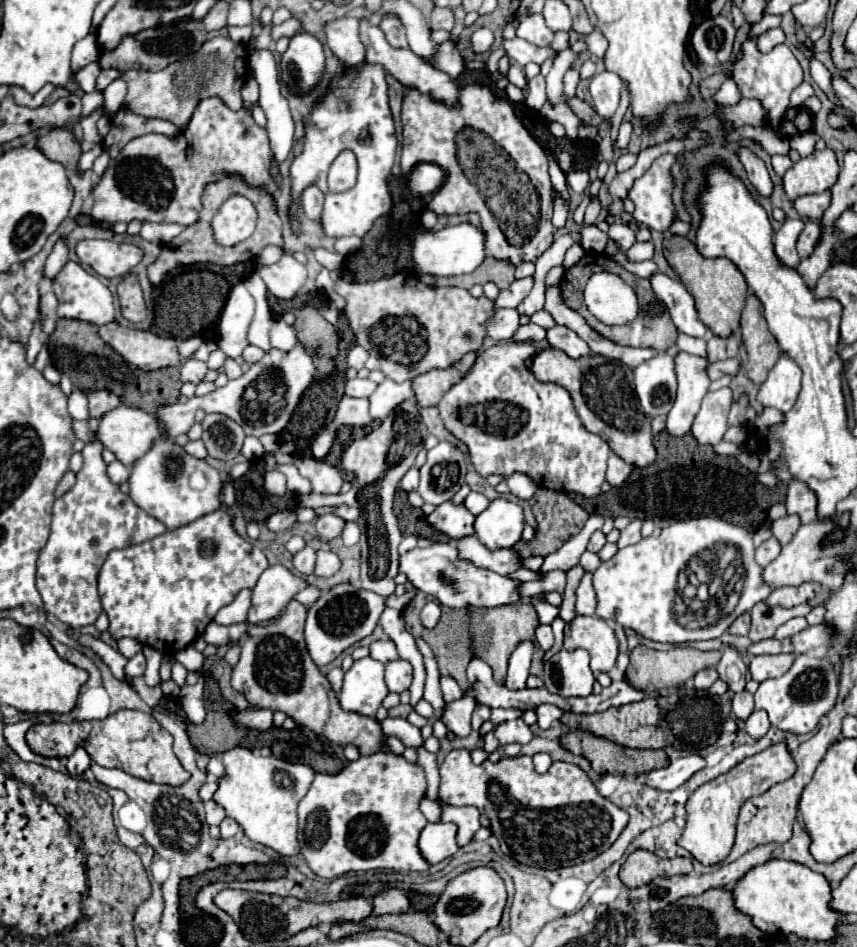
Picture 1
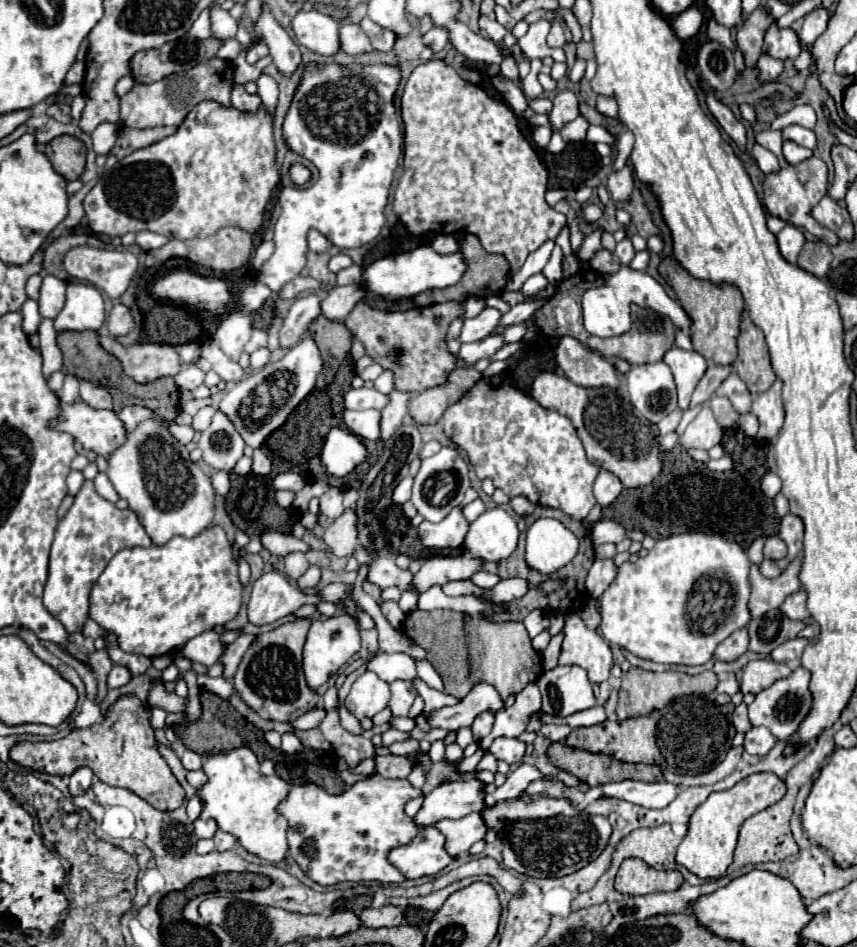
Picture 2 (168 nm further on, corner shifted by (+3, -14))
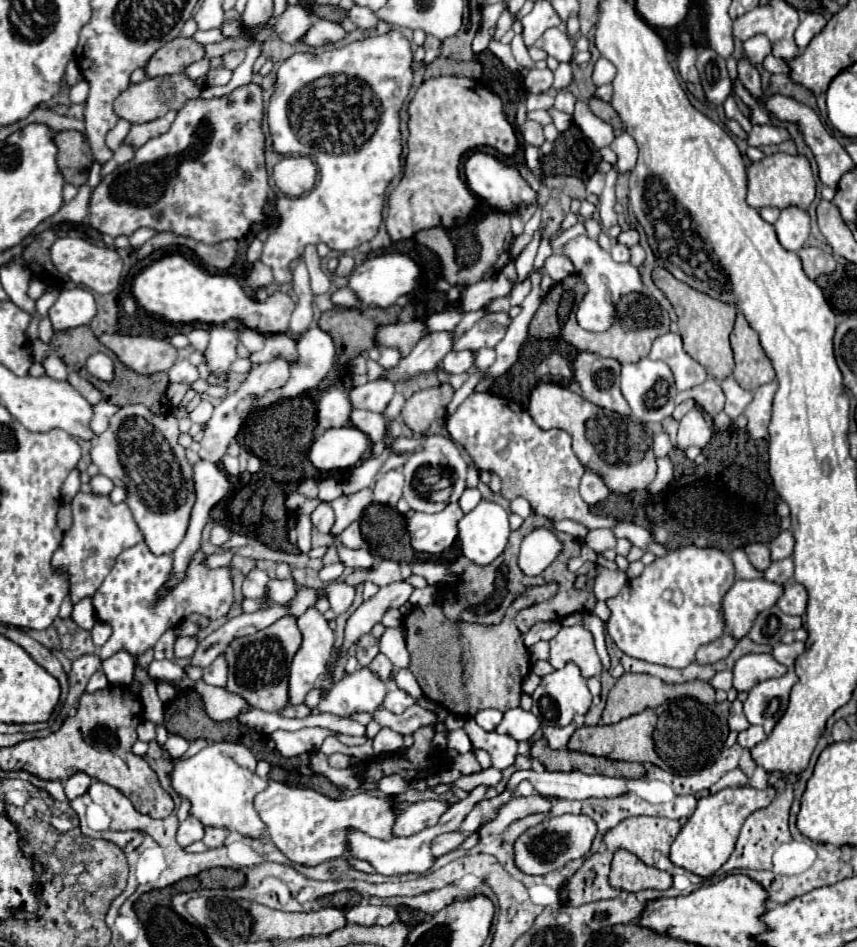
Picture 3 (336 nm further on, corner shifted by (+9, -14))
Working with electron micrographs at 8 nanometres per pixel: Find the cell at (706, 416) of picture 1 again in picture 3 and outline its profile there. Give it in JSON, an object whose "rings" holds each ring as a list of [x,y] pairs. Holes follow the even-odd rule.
{"rings":[[[692,409],[682,417],[682,421],[678,425],[676,445],[678,445],[678,449],[688,449],[692,445],[704,447],[710,441],[710,437],[712,437],[712,427],[704,419],[702,411]]]}

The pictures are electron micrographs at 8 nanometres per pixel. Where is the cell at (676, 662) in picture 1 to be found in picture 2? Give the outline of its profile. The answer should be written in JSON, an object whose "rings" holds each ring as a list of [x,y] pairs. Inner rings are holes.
{"rings":[[[630,667],[630,671],[624,673],[624,677],[622,677],[622,685],[618,691],[616,715],[618,715],[618,719],[642,717],[642,715],[652,713],[654,709],[662,709],[664,705],[668,705],[672,699],[676,699],[680,695],[692,695],[692,693],[708,695],[714,689],[716,689],[716,673],[714,671],[704,671],[700,675],[686,675],[680,671],[654,673],[654,671],[644,671],[640,667]]]}

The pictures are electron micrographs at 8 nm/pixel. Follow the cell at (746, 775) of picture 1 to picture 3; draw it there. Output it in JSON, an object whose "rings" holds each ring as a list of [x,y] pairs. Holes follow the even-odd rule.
{"rings":[[[728,787],[710,797],[700,799],[694,815],[680,829],[676,841],[672,843],[670,861],[700,877],[714,875],[732,855],[738,833],[740,833],[746,817],[762,807],[768,807],[774,797],[776,797],[774,787],[766,787],[762,791],[754,789],[754,787]]]}

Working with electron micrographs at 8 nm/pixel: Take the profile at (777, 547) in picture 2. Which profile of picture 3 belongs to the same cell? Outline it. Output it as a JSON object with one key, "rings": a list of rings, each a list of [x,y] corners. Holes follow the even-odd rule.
{"rings":[[[750,543],[744,547],[744,553],[748,555],[750,563],[758,569],[758,571],[764,571],[766,567],[770,567],[770,551],[768,551],[768,545],[764,543]]]}

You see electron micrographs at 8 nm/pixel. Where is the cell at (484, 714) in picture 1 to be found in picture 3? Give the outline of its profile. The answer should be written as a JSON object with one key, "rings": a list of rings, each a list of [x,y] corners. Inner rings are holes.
{"rings":[[[484,709],[484,711],[480,711],[474,719],[476,719],[476,723],[478,723],[482,729],[494,731],[494,729],[498,727],[498,723],[502,721],[502,711],[498,711],[498,709]]]}

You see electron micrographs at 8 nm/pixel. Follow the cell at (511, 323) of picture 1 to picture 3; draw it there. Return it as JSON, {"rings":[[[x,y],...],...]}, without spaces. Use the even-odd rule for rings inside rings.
{"rings":[[[458,351],[458,353],[448,353],[442,361],[442,369],[446,373],[464,373],[472,367],[474,359],[472,359],[472,353],[470,351]]]}

